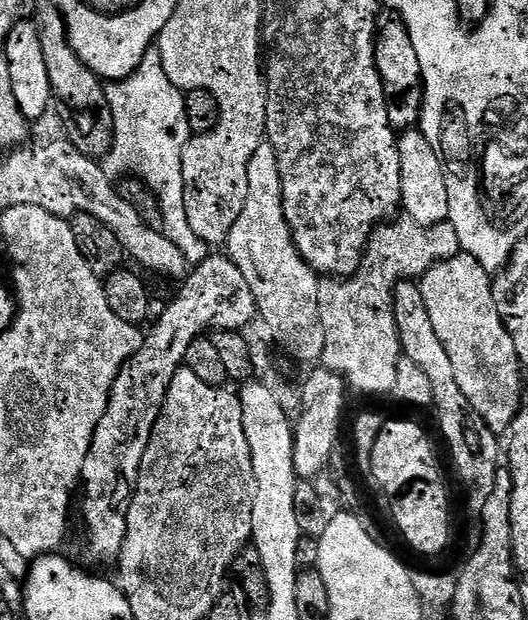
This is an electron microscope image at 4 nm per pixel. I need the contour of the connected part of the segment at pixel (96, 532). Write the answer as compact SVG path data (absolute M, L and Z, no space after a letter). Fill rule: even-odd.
M210 254L203 263L197 264L186 278L181 280L179 287L182 288L175 293L174 300L163 309L162 316L158 320L157 318L153 320L154 328L150 332L148 330L145 332L138 352L120 369L110 390L108 409L104 417L100 417L100 425L96 425L96 433L88 449L88 457L84 457L81 482L84 487L86 483L86 496L82 499L82 519L86 522L86 551L94 563L117 564L124 549L124 541L128 533L128 509L132 505L134 484L140 477L144 449L148 449L148 441L162 412L166 390L172 385L172 377L176 377L179 367L185 364L188 345L192 345L192 341L203 338L204 333L211 329L242 331L256 319L252 289L248 289L248 281L244 281L244 273L240 273L240 269L236 269L236 265L225 254Z

